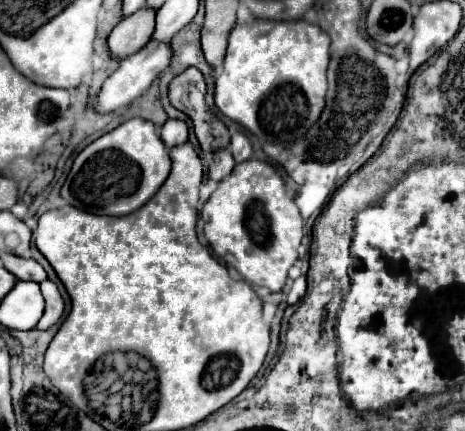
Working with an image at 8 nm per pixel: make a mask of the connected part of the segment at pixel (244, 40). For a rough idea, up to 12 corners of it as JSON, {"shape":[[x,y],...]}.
{"shape":[[306,20],[236,24],[218,110],[262,142],[326,106],[330,38]]}

